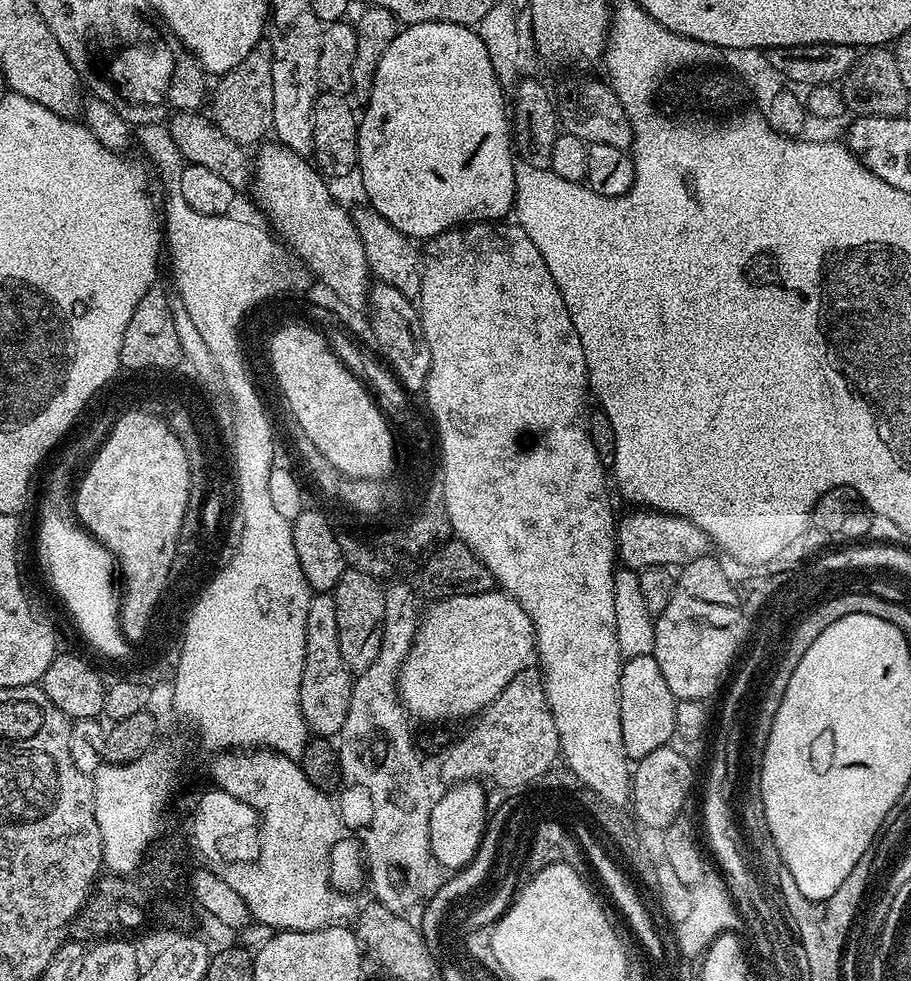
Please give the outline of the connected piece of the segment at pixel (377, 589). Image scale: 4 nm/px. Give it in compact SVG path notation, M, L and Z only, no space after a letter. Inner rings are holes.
M347 567L334 587L335 617L338 623L338 644L342 660L354 674L364 672L378 658L381 630L384 625L384 588L377 578Z

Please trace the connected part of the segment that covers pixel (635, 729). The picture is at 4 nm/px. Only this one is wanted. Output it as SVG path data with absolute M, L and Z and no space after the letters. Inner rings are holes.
M652 655L623 661L620 669L620 717L622 742L629 761L646 758L646 754L665 747L675 737L676 701L675 694L670 686L666 686L666 678L662 678L662 670L658 670L658 662Z

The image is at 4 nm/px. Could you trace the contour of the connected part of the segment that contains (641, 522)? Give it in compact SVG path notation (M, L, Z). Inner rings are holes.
M632 510L628 517L619 521L616 529L616 547L618 560L625 568L641 570L652 566L683 566L690 560L696 560L709 551L710 541L705 532L694 522L690 522L681 516L668 516L665 512L653 512L651 510Z

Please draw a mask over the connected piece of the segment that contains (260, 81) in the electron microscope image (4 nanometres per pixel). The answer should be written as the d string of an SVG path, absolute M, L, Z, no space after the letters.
M262 38L242 58L242 62L234 70L223 73L220 80L215 81L210 92L210 104L212 100L212 112L210 118L235 144L251 146L259 145L265 139L264 135L271 133L272 119L274 118L274 85L273 85L273 61L271 54L271 42L268 38Z

